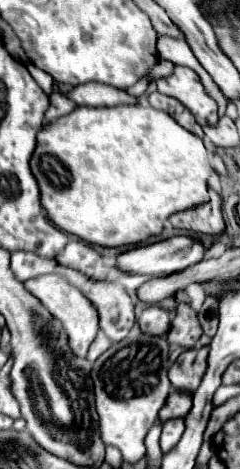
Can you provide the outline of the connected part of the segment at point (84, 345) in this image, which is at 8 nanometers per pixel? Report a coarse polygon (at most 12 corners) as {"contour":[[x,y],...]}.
{"contour":[[56,273],[24,283],[62,323],[76,357],[86,357],[98,313]]}

